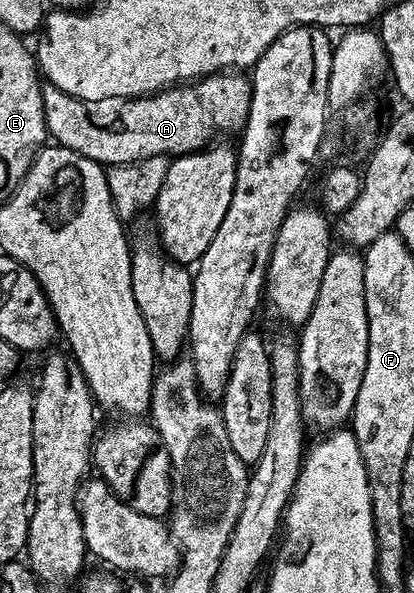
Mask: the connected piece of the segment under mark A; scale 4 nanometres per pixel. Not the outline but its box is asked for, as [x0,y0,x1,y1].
[41,70,253,166]

